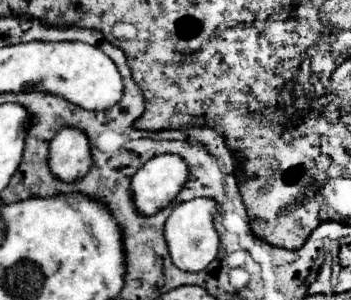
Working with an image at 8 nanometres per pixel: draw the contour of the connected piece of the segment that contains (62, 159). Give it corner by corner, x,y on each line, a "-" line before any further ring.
64,127
50,143
48,163
50,171
54,171
54,175
58,175
58,179
64,183
74,183
86,175
92,165
90,143
86,135
78,129

